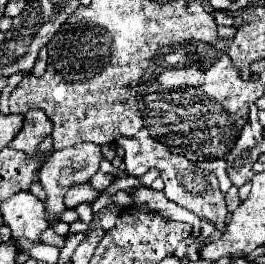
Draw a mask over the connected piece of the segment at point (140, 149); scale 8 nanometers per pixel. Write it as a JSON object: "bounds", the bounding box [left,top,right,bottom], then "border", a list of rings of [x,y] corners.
{"bounds":[117,129,227,231],"border":[[[145,129],[139,131],[137,137],[129,137],[129,139],[117,139],[117,145],[121,145],[125,149],[125,171],[133,177],[141,177],[151,169],[159,171],[159,177],[165,183],[163,193],[167,195],[167,199],[171,199],[173,203],[193,211],[199,219],[211,221],[215,225],[217,231],[225,231],[225,217],[227,217],[227,203],[225,197],[221,193],[221,189],[217,187],[217,179],[211,173],[201,171],[193,161],[185,159],[183,155],[171,153],[169,147],[157,143]]]}

